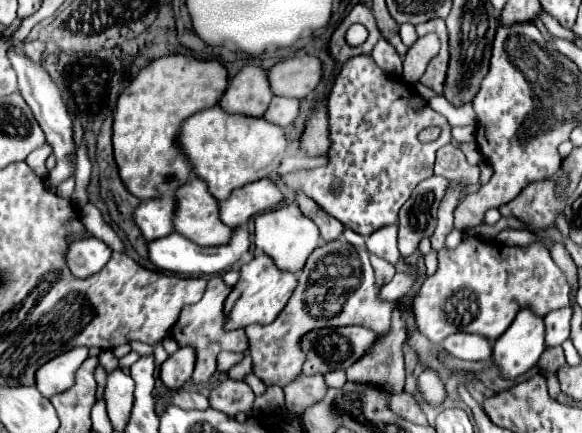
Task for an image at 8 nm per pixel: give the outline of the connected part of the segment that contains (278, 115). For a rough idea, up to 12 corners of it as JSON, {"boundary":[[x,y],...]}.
{"boundary":[[274,97],[264,119],[286,127],[298,115],[298,99]]}

